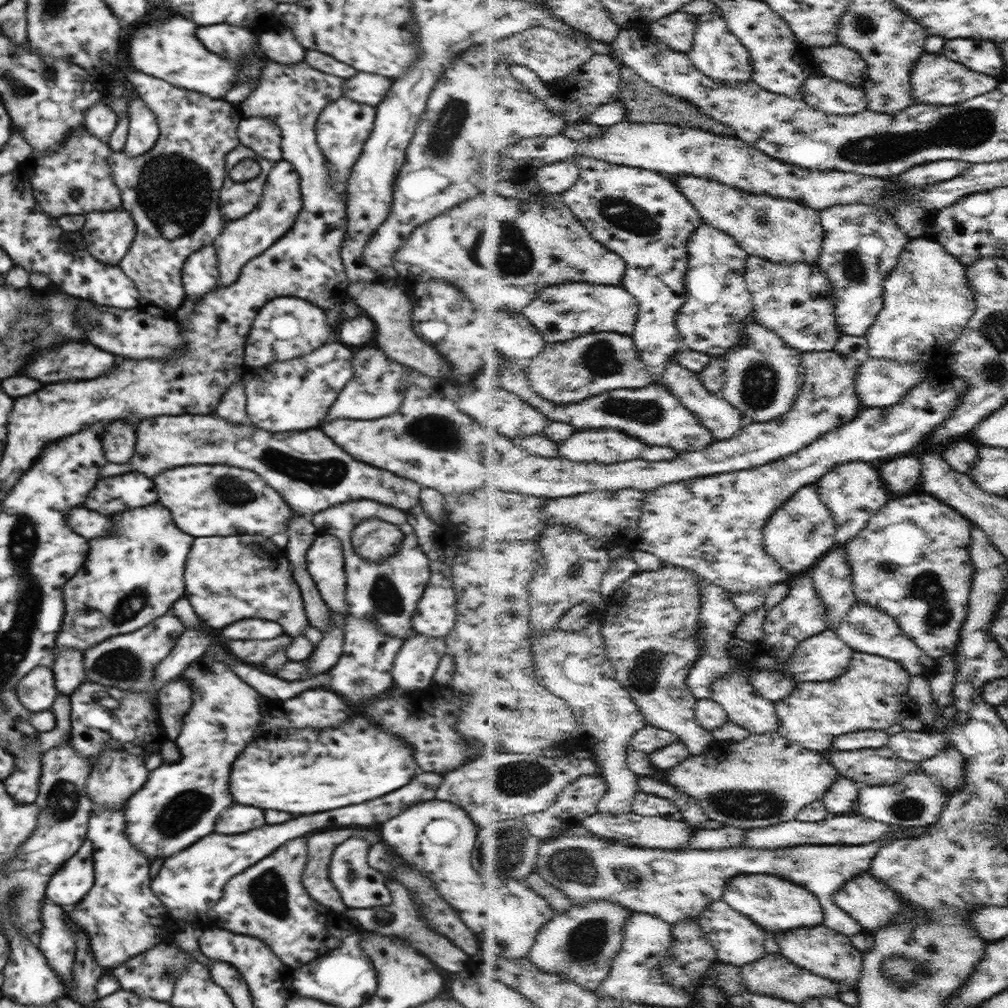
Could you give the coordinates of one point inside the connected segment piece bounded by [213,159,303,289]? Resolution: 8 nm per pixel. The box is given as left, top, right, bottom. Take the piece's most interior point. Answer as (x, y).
(244, 239)

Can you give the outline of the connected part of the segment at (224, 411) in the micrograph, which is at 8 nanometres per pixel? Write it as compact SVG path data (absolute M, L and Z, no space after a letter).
M242 378L229 385L214 413L232 424L249 424L246 405L247 396Z

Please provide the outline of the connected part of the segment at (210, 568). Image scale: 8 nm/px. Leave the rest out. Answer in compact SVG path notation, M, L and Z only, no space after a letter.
M230 535L219 537L194 537L192 548L185 560L185 597L192 604L195 613L210 630L224 628L238 620L262 620L280 624L290 637L304 636L304 629L310 625L304 610L301 590L294 580L289 566L291 562L286 551L279 549L262 535Z

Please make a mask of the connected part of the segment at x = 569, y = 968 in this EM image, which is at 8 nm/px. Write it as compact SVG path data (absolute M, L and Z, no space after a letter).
M593 900L588 904L575 902L570 910L558 913L545 924L529 956L546 972L563 974L597 992L611 975L616 959L623 951L627 922L635 912L613 900Z

